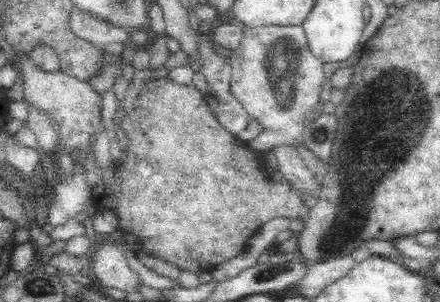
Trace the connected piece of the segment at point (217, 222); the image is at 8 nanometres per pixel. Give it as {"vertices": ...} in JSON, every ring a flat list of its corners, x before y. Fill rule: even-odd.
{"vertices":[[21,56,21,59,25,63,24,95,52,122,56,130,55,152,73,154,77,158,76,168,91,192,93,204,111,213,121,232,136,235,146,251,171,262,183,272,191,272,199,278,219,264,239,256,247,240,267,222,280,217,291,220,306,215,317,202,314,190,298,188,285,177,271,180,270,172,264,168,262,153,255,153,248,141,229,134,222,127,193,83,176,83,169,76,146,82,135,96,131,110,122,110,115,115,113,126,121,138,121,154,117,158,109,156,109,160,103,162,95,150,99,138,105,134,101,92,93,88,89,79,79,79,61,70,45,72,39,70,29,56]]}

